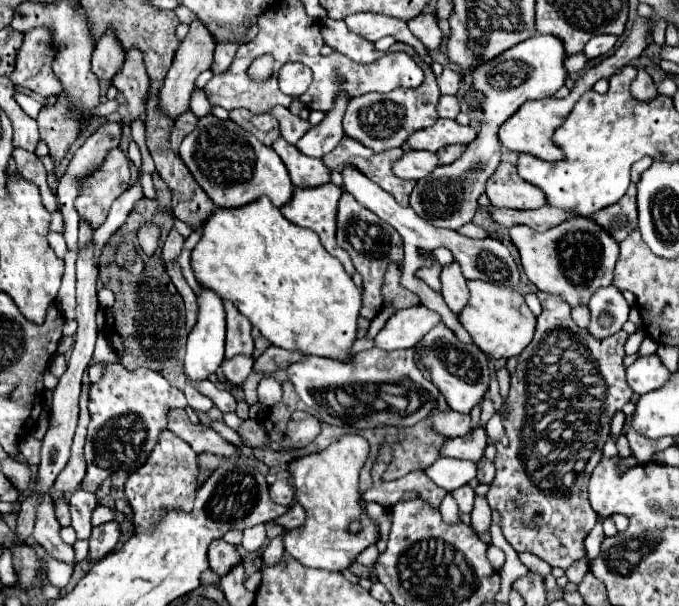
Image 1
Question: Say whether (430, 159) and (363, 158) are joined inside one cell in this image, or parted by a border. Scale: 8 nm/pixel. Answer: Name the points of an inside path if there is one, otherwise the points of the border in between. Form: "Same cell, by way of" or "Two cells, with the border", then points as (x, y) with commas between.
Two cells, with the border (404, 152), (404, 155), (400, 158), (400, 160), (398, 160), (393, 165), (394, 172), (400, 178), (405, 178), (406, 180), (414, 179), (417, 181)

